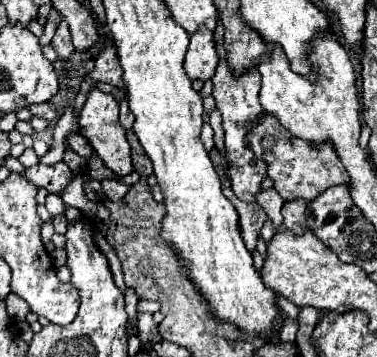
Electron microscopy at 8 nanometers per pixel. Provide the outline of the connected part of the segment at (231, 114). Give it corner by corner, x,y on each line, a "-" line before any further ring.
218,23
218,29
214,31
214,41
216,41
216,49
220,53
220,63
218,63
218,69
212,77
212,83
214,83
214,99
216,99
216,107
218,111
222,113
222,125
224,125
224,145
226,145
226,161
228,161
228,175
230,175
230,183
232,183
232,191
238,199
246,201
246,203
254,203
256,195
262,191
260,183
266,179
266,163
262,159
258,159
248,147
246,147
246,133
250,133
254,129
254,125
258,123
258,119
264,115
264,109
258,101
258,91
260,91
260,73
256,69
248,69
244,75
240,77
234,77
228,69
228,63
226,63
226,55
224,55
224,47
222,47
222,35
224,35
224,29
220,29
220,23

